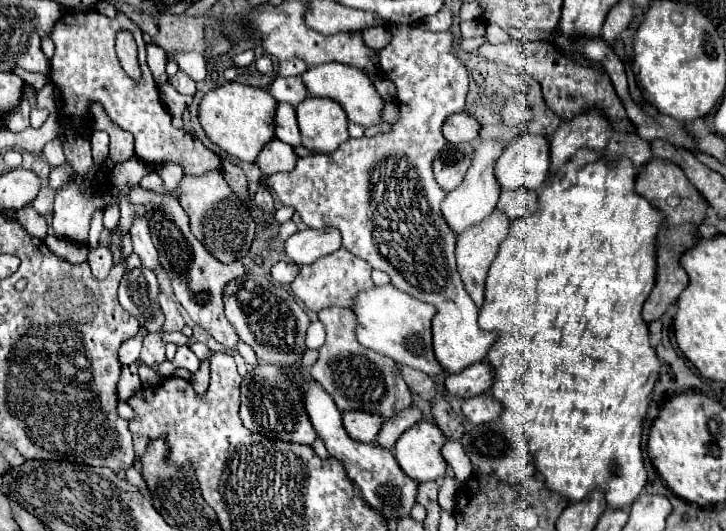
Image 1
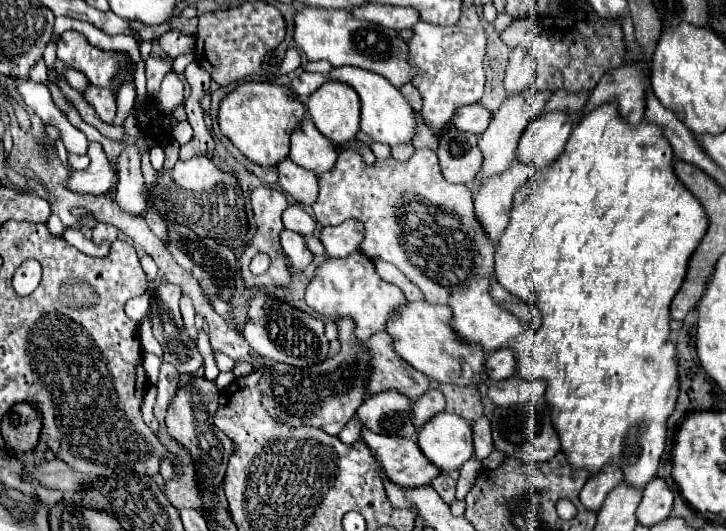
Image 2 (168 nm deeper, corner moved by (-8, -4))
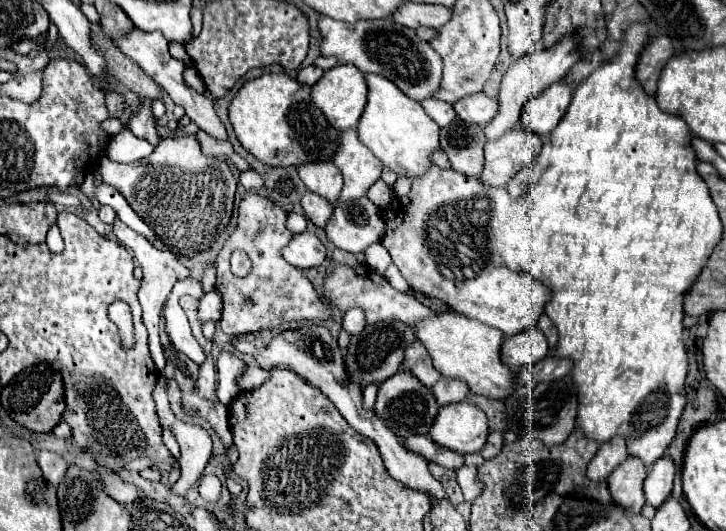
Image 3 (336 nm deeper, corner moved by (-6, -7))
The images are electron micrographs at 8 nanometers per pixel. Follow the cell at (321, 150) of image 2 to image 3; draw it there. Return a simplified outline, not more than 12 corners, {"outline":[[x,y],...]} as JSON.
{"outline":[[332,161],[304,163],[298,177],[328,201],[342,191]]}

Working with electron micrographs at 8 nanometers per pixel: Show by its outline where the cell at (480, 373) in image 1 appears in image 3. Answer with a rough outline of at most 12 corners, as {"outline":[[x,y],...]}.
{"outline":[[536,327],[504,339],[502,363],[510,369],[548,355]]}

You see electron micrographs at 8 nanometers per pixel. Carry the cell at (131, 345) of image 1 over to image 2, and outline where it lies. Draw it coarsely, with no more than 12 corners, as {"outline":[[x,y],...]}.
{"outline":[[154,287],[126,303],[127,316],[142,323],[149,309]]}

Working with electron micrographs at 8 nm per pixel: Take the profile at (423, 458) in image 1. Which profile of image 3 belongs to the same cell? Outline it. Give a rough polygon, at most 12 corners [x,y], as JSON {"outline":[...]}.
{"outline":[[460,401],[438,409],[428,437],[468,455],[484,447],[488,419]]}

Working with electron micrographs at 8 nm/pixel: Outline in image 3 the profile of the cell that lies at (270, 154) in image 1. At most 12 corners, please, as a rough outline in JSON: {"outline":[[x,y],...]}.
{"outline":[[302,195],[306,217],[324,227],[332,215],[330,203],[320,195]]}

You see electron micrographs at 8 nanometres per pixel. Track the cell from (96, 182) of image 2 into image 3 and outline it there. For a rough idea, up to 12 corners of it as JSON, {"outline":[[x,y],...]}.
{"outline":[[194,135],[96,173],[174,255],[230,223],[236,179]]}

